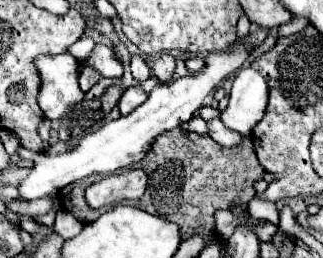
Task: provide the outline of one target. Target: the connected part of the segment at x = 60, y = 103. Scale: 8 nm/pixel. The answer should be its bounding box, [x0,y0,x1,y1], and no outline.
[35,55,83,121]

